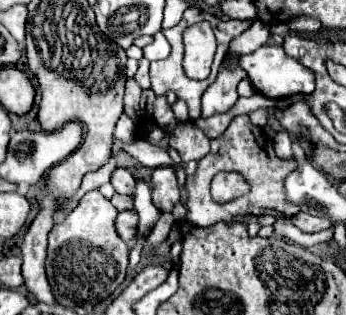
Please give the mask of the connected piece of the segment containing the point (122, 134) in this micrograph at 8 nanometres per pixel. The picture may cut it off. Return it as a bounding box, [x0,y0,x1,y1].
[115,114,137,144]

